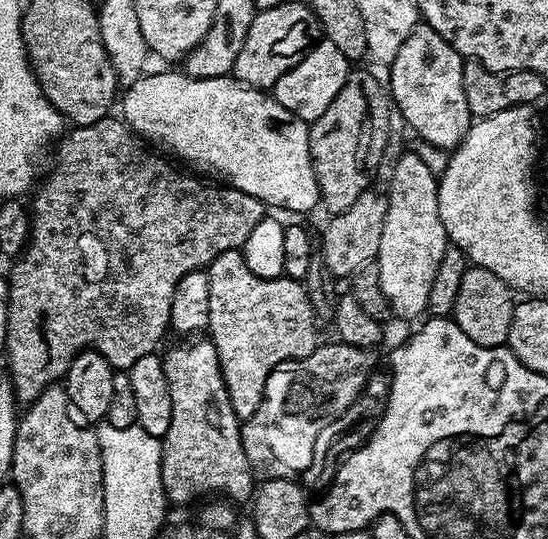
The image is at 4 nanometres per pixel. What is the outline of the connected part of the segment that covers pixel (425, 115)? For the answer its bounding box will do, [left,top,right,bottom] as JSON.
[390,25,474,149]

